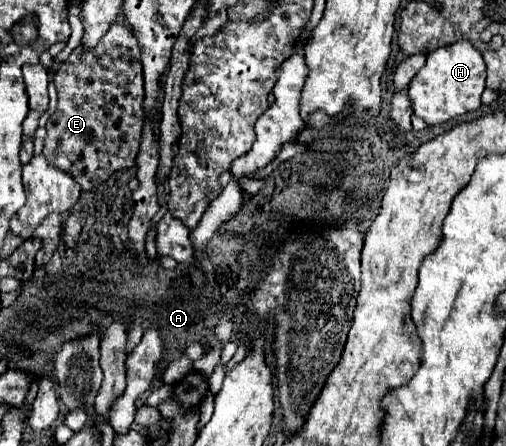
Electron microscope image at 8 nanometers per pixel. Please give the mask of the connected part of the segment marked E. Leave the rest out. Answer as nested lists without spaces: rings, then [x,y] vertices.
[[[112,24],[110,30],[98,42],[98,46],[94,46],[94,50],[86,50],[86,54],[72,52],[70,60],[62,64],[56,72],[54,86],[58,90],[58,106],[46,124],[46,160],[56,168],[66,170],[82,186],[82,190],[94,190],[116,172],[132,168],[140,146],[140,132],[144,126],[142,62],[140,48],[132,30],[122,24]]]

